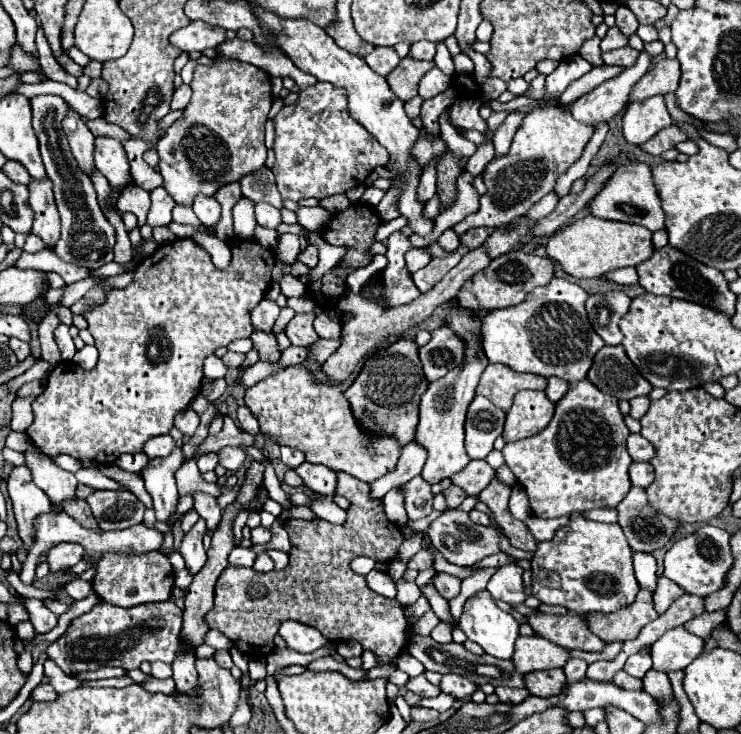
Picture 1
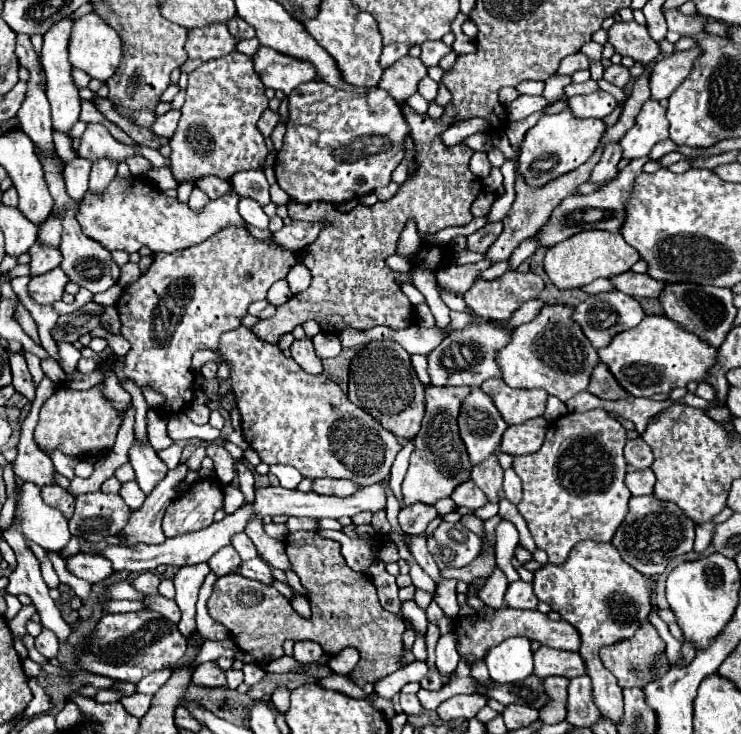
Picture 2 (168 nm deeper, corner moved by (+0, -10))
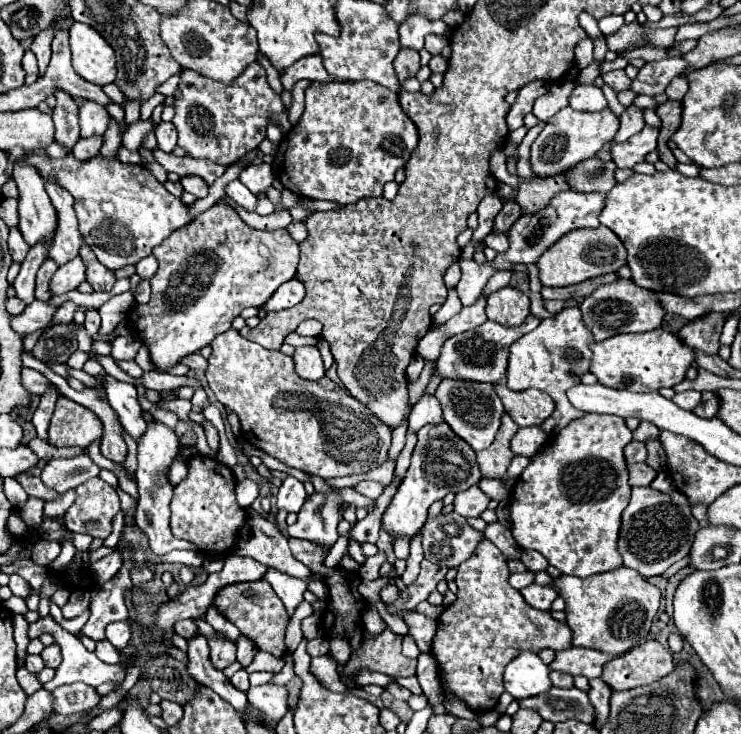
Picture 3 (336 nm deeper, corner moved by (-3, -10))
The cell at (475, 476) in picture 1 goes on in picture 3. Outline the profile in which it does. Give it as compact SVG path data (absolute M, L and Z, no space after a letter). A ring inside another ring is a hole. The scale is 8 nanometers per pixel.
M472 486L472 488L456 494L456 498L454 498L454 512L464 516L464 518L480 516L486 510L488 502L490 502L490 498L478 486Z

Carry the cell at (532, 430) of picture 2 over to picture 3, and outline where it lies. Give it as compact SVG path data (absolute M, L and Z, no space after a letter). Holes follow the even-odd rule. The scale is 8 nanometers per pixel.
M528 426L528 428L520 428L514 434L510 448L514 454L534 456L544 446L546 440L548 440L548 434L544 434L542 426Z

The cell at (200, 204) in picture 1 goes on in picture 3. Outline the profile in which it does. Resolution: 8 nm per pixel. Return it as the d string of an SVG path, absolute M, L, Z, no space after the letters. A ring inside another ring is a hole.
M186 176L186 178L180 180L180 184L184 186L186 192L194 194L198 200L208 196L208 184L204 184L204 180L200 180L198 176Z

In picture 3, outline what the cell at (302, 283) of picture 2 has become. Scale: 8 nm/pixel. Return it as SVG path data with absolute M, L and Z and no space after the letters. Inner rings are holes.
M292 278L290 282L284 282L284 286L280 286L280 290L276 290L276 294L272 294L272 298L264 304L264 308L268 312L292 308L304 298L304 292L306 292L306 286L300 284L298 278Z

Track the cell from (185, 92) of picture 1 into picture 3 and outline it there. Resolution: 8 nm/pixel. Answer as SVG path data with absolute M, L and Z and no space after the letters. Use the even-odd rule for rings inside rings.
M160 122L154 134L158 140L158 148L164 152L172 152L172 148L176 146L176 128L172 126L172 122Z

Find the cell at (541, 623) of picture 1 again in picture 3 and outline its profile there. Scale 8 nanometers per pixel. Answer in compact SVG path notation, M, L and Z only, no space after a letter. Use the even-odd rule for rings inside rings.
M488 540L480 542L472 558L458 566L458 600L438 618L438 630L432 642L432 656L450 692L460 696L474 712L492 710L504 692L504 666L520 650L564 650L572 646L572 630L558 622L550 612L528 606L518 590L508 584L508 566L504 554Z

